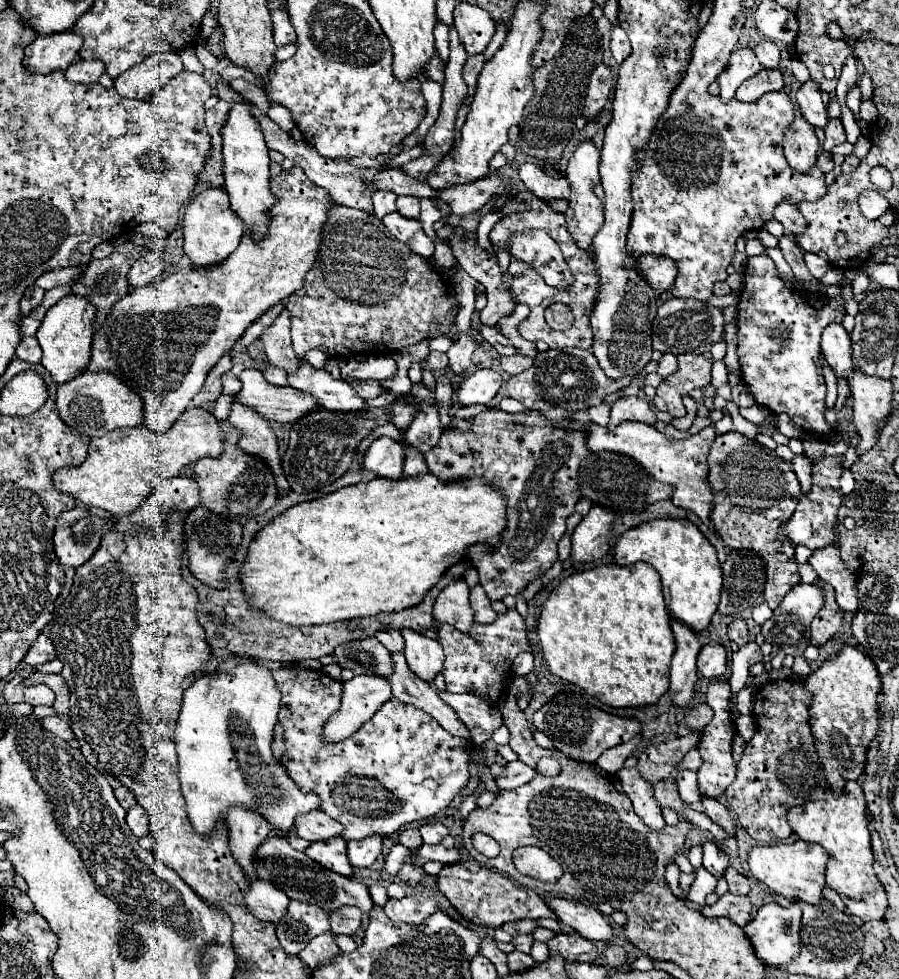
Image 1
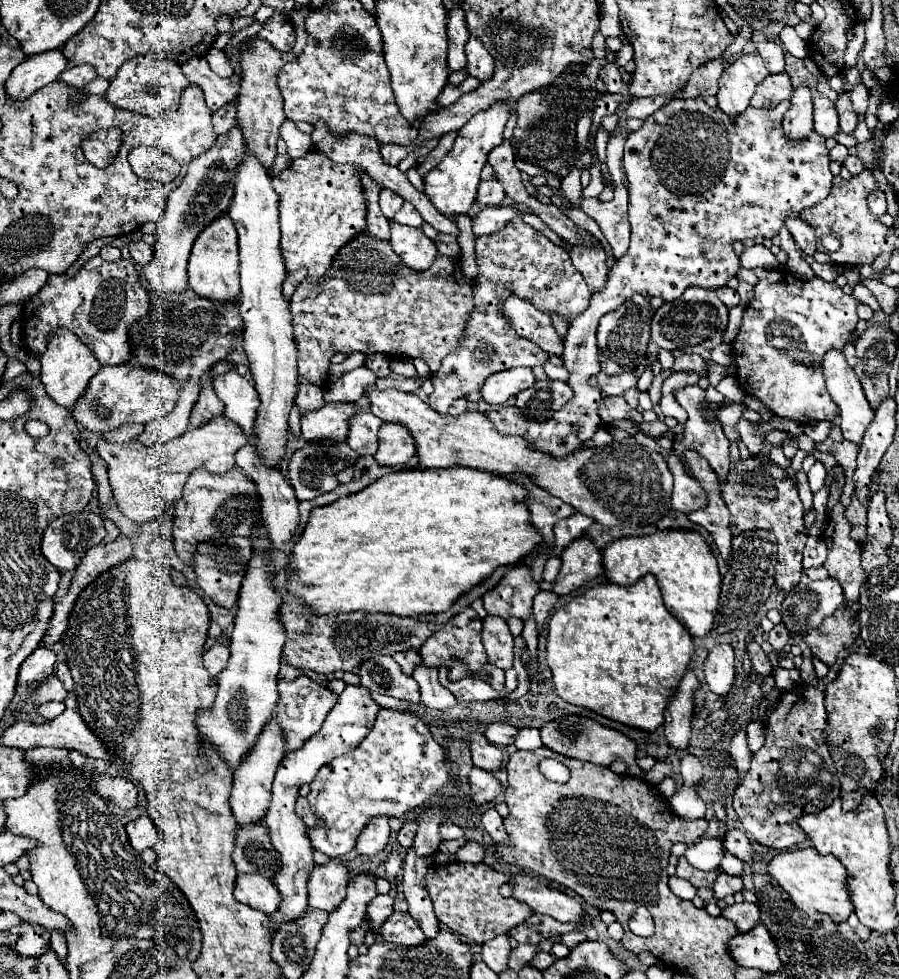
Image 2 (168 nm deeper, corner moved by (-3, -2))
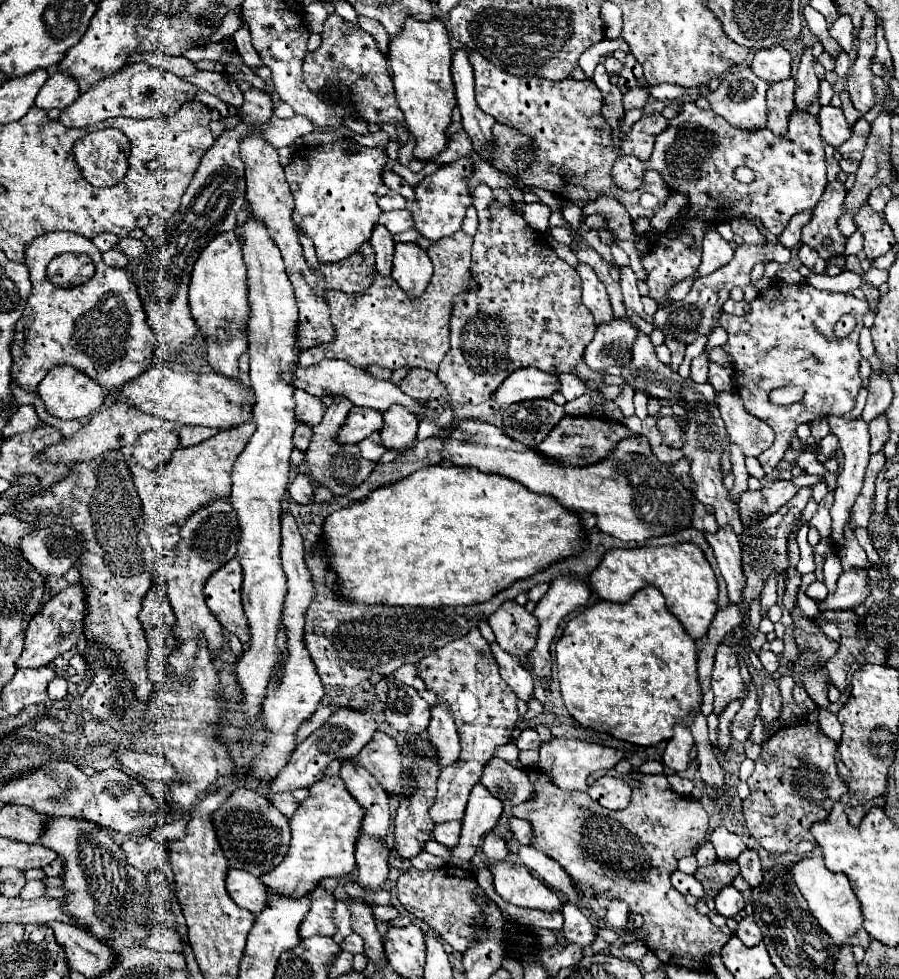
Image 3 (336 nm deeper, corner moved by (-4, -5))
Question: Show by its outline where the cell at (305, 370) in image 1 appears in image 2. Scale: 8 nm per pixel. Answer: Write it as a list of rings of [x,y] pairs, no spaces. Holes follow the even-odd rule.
[[[370,412],[358,414],[350,420],[348,430],[348,446],[358,452],[360,456],[370,456],[378,450],[378,428],[382,420],[372,416]]]

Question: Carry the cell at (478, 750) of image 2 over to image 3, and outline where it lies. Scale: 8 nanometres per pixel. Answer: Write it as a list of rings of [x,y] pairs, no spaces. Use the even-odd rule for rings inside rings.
[[[493,757],[481,775],[481,783],[493,793],[499,795],[503,801],[517,805],[533,795],[533,787],[525,775],[525,769],[513,767],[511,763]]]

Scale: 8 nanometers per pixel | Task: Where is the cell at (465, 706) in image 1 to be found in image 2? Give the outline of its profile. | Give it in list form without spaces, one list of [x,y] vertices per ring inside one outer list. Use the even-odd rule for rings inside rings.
[[[494,722],[486,728],[486,738],[488,742],[496,744],[496,746],[510,746],[514,744],[514,736],[518,734],[518,728],[504,724],[504,722]]]

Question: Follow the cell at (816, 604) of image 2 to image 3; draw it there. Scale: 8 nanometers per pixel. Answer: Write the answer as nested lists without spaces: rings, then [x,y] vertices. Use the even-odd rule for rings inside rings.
[[[843,571],[837,581],[837,589],[829,593],[823,601],[817,601],[817,607],[823,611],[853,609],[861,605],[867,595],[867,571]]]

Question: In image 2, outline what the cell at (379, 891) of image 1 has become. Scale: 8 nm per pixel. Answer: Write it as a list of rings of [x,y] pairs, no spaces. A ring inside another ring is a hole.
[[[378,894],[370,904],[368,904],[368,912],[366,912],[366,918],[368,918],[368,924],[370,924],[370,930],[374,934],[378,934],[378,930],[382,928],[384,920],[388,920],[388,916],[394,912],[392,910],[392,896],[382,896]]]

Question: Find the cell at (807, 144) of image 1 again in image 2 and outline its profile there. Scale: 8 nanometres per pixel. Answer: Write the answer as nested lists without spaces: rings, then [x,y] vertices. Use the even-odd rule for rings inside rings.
[[[806,84],[798,86],[790,98],[792,106],[784,116],[784,132],[790,140],[804,140],[812,132],[812,92]]]

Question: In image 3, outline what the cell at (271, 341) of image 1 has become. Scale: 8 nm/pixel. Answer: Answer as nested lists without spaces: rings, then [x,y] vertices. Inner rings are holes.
[[[297,421],[297,429],[295,429],[295,437],[293,437],[293,443],[297,449],[305,451],[311,443],[311,437],[313,437],[313,427],[303,423],[303,421]]]

